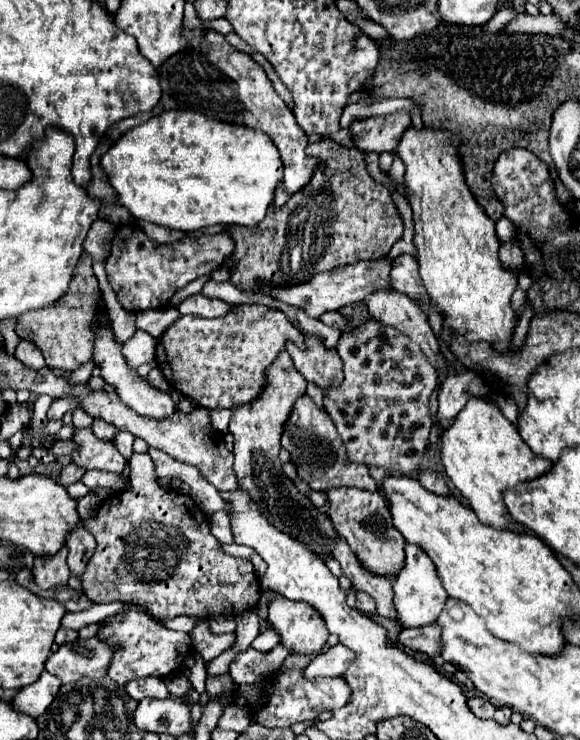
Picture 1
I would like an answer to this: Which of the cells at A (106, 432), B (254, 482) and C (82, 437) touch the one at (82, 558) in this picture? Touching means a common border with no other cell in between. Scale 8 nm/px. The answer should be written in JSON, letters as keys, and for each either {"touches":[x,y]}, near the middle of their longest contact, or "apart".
{"A":"apart","B":"apart","C":"apart"}

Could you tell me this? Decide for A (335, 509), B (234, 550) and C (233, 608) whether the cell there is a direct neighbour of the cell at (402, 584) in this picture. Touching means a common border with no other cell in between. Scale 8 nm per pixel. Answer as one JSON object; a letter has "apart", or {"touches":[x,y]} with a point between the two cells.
{"A":{"touches":[404,561]},"B":"apart","C":"apart"}

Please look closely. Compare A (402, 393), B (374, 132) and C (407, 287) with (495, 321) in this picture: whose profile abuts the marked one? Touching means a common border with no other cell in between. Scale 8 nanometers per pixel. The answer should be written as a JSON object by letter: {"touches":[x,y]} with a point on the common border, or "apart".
{"A":"apart","B":{"touches":[401,136]},"C":{"touches":[421,281]}}

